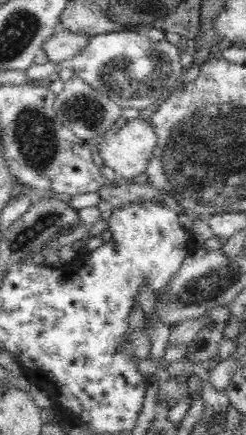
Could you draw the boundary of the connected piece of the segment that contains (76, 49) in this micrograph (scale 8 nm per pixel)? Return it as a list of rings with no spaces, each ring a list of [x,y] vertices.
[[[70,30],[56,31],[55,34],[46,40],[42,49],[48,61],[60,63],[72,58],[76,58],[78,53],[88,45],[90,35],[77,34]]]

